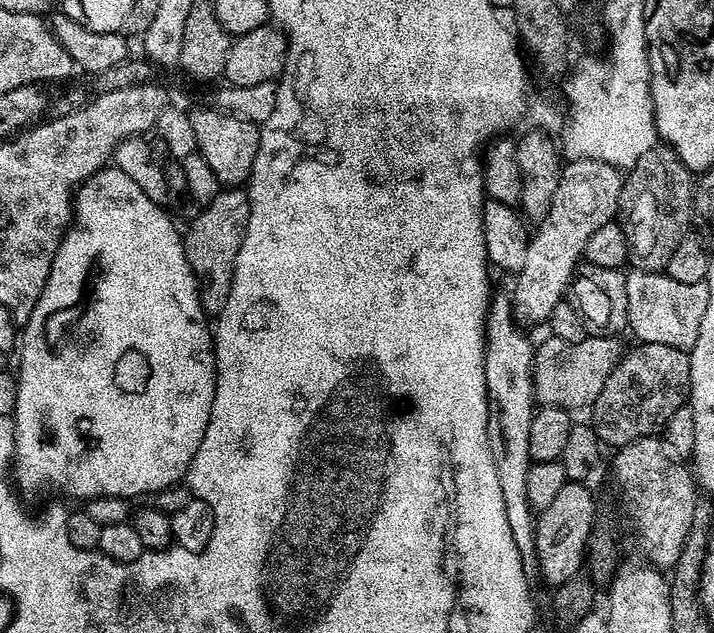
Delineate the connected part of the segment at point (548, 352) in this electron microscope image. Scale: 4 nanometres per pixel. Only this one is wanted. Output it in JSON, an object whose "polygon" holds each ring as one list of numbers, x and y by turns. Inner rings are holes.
{"polygon":[[548,334,541,344,534,348,532,361,532,385,536,391,537,401,544,406,558,406,577,410,585,405,591,406,602,394,606,378,624,355,625,345,620,345,615,335,588,334,578,342,566,342,562,338]]}

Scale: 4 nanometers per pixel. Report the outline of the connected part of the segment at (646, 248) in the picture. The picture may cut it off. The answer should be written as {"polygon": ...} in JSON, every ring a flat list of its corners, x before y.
{"polygon":[[658,142,638,162,634,167,627,169,624,189,620,195,620,211,618,213,618,223,624,227,624,233,628,236,628,258,633,269,640,269,643,272,663,273,670,262,670,254,674,254,674,249,682,238,689,235,694,224,692,214,692,186,694,183,694,173,678,158,678,154,663,142]]}

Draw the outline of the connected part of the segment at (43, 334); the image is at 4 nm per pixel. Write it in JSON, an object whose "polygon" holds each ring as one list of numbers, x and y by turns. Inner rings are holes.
{"polygon":[[105,166,100,171,95,172,81,184,74,192,74,223,69,227,68,233,64,235,64,241,58,246,58,254,54,254,54,262,50,270,50,278,30,314,27,324,22,328,22,344,24,349,20,352,20,372,18,371,18,406,14,413,14,427,16,430,16,450,14,453,14,484,17,489,36,490,38,488,53,488,56,492,61,492,64,496,73,496,79,502,95,500,101,496,144,496,155,494,164,488,179,485,188,475,188,467,192,465,194,454,198,454,198,446,202,442,202,434,206,434,206,426,210,422,210,410,214,406,214,394,216,393,216,349,214,347,214,332,210,327,210,317,204,311,200,301,200,287,196,281,194,270,184,253,184,238,181,229,176,229,176,224,164,213,165,209,156,204,146,194,142,194,141,188,134,183,131,178,126,178,126,174,121,168,115,166]]}

